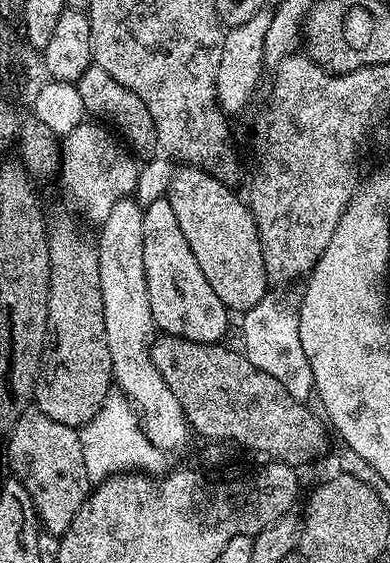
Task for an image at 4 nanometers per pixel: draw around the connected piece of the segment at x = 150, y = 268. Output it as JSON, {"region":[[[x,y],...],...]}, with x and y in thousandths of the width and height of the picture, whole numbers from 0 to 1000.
{"region":[[[433,350],[403,352],[369,368],[364,377],[369,391],[369,490],[379,497],[379,540],[390,540],[390,568],[397,581],[415,593],[438,593],[472,604],[559,611],[572,606],[579,593],[579,577],[592,560],[579,544],[554,526],[544,504],[513,483],[513,469],[503,469],[503,455],[492,455],[492,440],[482,440],[482,426],[472,426],[472,410],[451,391],[451,377],[441,377]]]}

